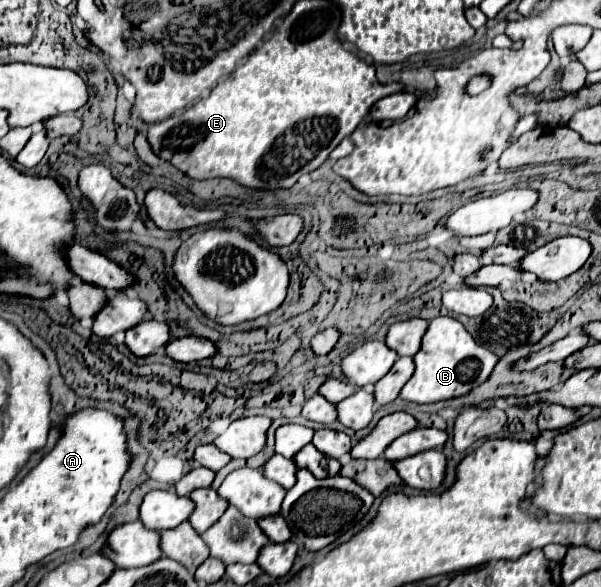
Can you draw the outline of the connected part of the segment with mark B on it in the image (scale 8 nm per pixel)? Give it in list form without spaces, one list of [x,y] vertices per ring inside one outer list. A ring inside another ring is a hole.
[[[436,317],[428,323],[428,329],[422,337],[422,347],[412,359],[416,371],[412,379],[402,387],[400,397],[414,403],[432,403],[464,395],[486,381],[498,361],[492,351],[478,345],[474,337],[464,329],[464,325],[452,317]]]

